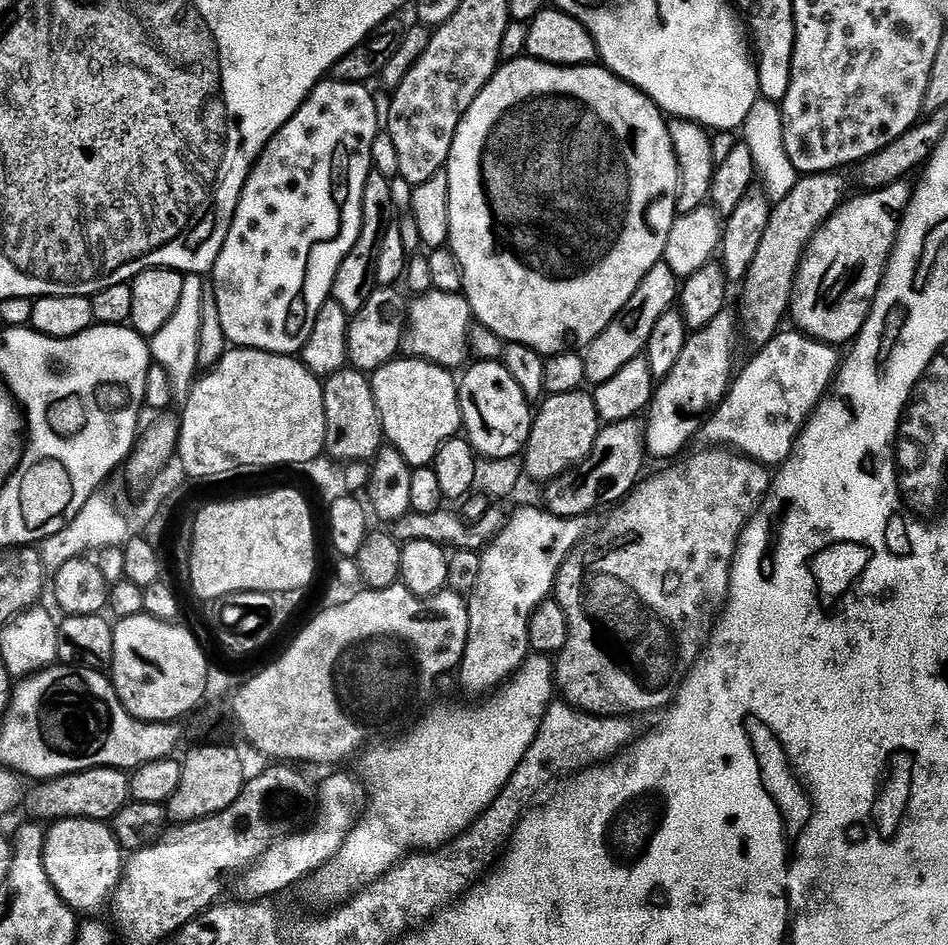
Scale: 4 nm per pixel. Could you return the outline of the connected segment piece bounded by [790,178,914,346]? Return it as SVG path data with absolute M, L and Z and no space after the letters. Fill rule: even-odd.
M899 179L881 188L864 190L861 196L845 199L836 213L825 224L821 224L812 236L812 241L800 260L796 270L796 280L792 283L790 320L797 329L813 340L833 346L847 345L855 341L864 328L864 320L872 308L872 299L880 288L884 270L888 267L888 257L896 246L896 234L908 201L912 199L913 185L907 179Z

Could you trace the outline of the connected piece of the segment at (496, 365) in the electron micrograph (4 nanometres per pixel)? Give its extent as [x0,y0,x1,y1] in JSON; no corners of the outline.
[456,360,534,460]

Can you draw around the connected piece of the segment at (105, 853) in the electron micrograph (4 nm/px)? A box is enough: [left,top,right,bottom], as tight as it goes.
[43,820,126,914]

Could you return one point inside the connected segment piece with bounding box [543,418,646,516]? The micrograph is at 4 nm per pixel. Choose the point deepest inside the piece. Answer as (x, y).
(612, 468)

